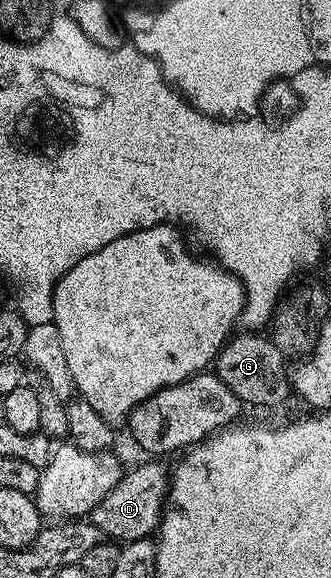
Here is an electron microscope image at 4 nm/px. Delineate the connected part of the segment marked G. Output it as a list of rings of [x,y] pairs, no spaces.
[[[241,331],[230,336],[217,353],[215,372],[219,380],[227,383],[231,391],[246,406],[277,405],[291,397],[291,373],[285,370],[286,354],[277,348],[276,340],[269,341],[265,335],[256,335],[251,331]]]

